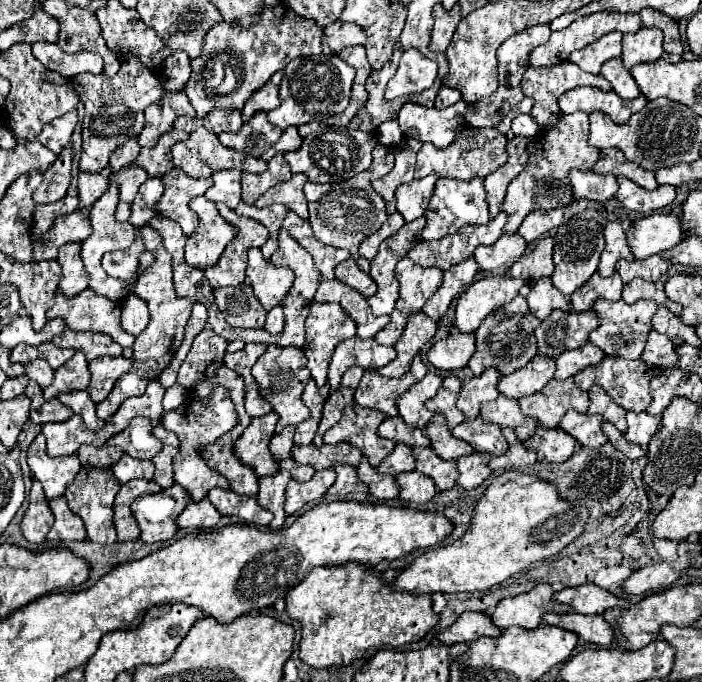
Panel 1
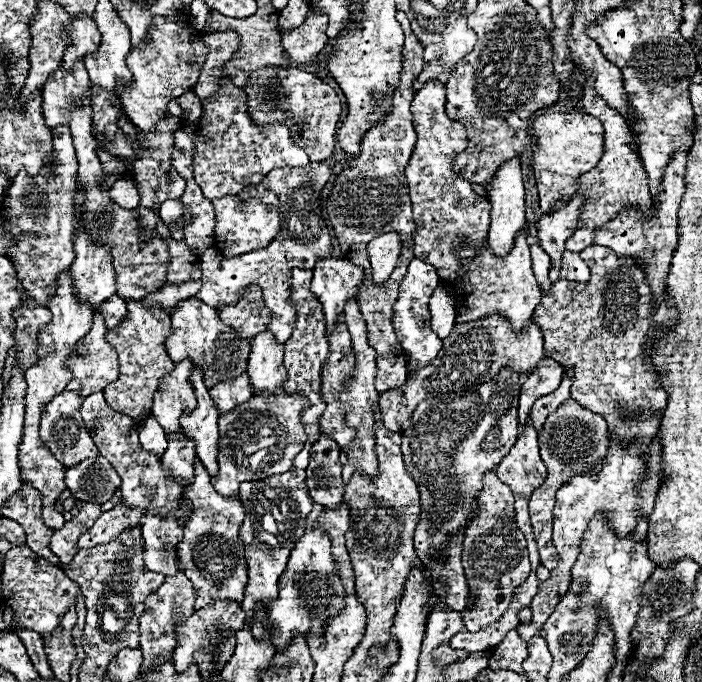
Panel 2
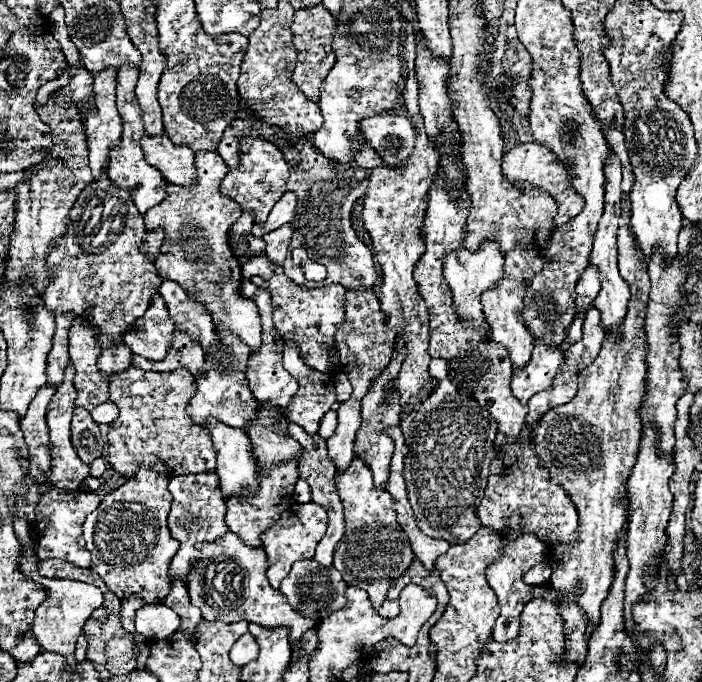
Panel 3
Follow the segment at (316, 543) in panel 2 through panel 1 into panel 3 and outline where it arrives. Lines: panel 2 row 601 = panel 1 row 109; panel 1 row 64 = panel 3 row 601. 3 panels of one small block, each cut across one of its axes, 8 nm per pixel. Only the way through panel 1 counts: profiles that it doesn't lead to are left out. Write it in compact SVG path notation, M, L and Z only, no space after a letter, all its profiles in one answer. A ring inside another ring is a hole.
M300 560L292 564L290 574L280 584L280 592L286 596L288 604L296 608L296 612L300 612L302 616L314 616L316 612L320 612L322 618L348 606L346 588L348 584L344 584L336 568L324 568L322 564L316 564L316 560Z

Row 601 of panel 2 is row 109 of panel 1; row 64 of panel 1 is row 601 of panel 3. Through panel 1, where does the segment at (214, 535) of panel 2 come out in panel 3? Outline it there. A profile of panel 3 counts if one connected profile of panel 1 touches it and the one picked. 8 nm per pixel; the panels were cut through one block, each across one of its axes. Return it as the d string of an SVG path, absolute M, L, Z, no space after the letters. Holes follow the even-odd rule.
M226 532L226 536L222 536L216 542L208 542L208 544L200 544L200 552L202 552L202 560L196 562L196 568L192 568L192 576L188 576L186 588L188 588L188 596L192 600L192 604L196 604L202 612L202 618L206 622L212 620L252 620L260 626L266 628L274 628L274 626L288 626L290 628L290 642L300 640L300 636L310 630L312 626L318 624L318 614L312 618L300 616L296 610L292 610L292 606L286 602L286 598L282 596L282 592L274 590L268 580L266 580L266 552L264 548L250 548L246 546L236 534ZM222 572L222 582L224 588L222 592L216 590L214 586L214 578Z

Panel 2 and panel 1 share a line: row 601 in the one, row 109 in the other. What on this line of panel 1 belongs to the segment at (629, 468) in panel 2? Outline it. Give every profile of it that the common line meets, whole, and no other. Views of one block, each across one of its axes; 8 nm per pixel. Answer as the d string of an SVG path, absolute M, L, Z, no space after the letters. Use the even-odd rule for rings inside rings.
M560 62L560 64L552 64L552 66L530 66L524 76L522 76L522 90L526 96L534 98L534 108L532 108L532 118L538 122L538 126L542 130L548 130L552 126L556 126L556 122L560 120L560 108L558 108L558 98L576 88L576 86L594 86L600 90L612 90L610 82L606 82L600 74L590 74L584 72L580 66L572 64L572 62Z

